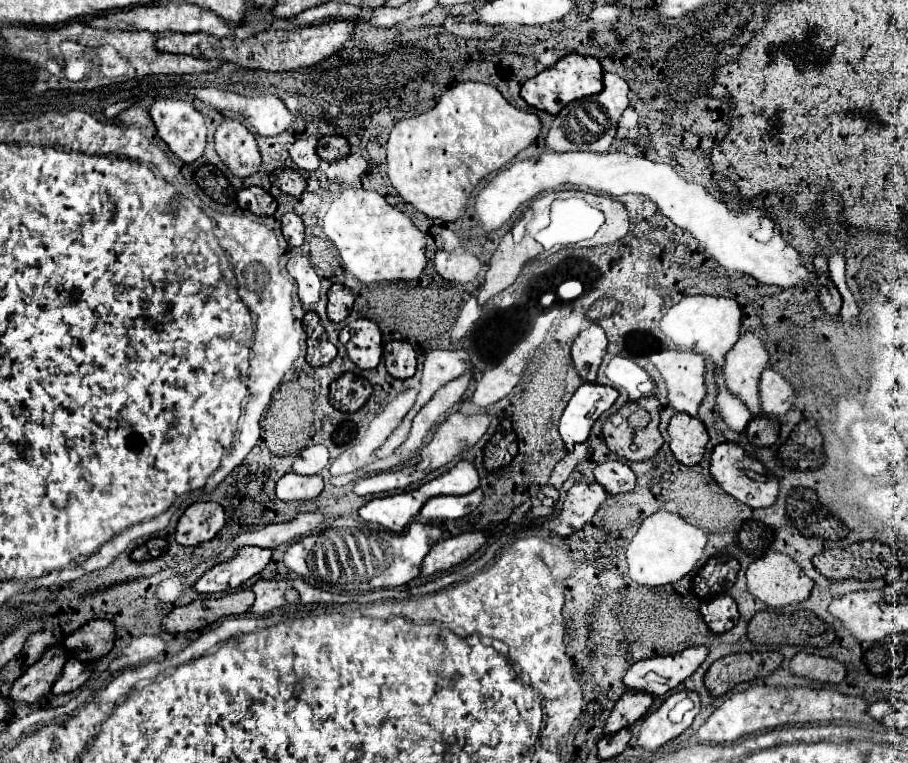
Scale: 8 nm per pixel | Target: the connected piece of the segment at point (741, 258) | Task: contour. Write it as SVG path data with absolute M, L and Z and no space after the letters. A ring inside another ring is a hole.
M545 151L539 157L525 161L515 161L511 167L499 171L487 181L487 185L475 197L475 215L481 227L489 233L503 227L515 209L531 201L543 191L561 189L563 185L587 187L591 191L601 191L611 197L625 193L639 193L657 203L659 211L669 217L677 227L689 231L701 245L703 253L717 261L727 271L741 271L765 285L793 287L809 283L809 271L801 265L799 253L787 245L777 231L775 223L765 217L761 209L751 209L751 215L745 211L731 211L723 201L715 199L711 191L703 185L683 179L671 165L655 163L645 157L631 157L621 151L613 153L553 153Z

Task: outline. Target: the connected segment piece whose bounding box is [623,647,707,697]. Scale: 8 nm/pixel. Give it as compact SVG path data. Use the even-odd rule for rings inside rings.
M689 647L679 655L637 661L623 677L625 689L661 697L695 673L707 657L707 647Z

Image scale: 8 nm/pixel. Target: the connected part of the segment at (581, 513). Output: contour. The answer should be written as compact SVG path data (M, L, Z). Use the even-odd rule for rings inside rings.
M575 483L563 501L563 511L556 517L558 523L567 523L573 531L579 531L605 501L607 491L599 483Z

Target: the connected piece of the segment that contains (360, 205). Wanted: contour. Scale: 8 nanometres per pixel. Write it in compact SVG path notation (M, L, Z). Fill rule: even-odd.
M347 187L333 199L329 211L323 219L323 231L339 249L343 265L359 281L411 281L425 269L425 235L379 193Z

